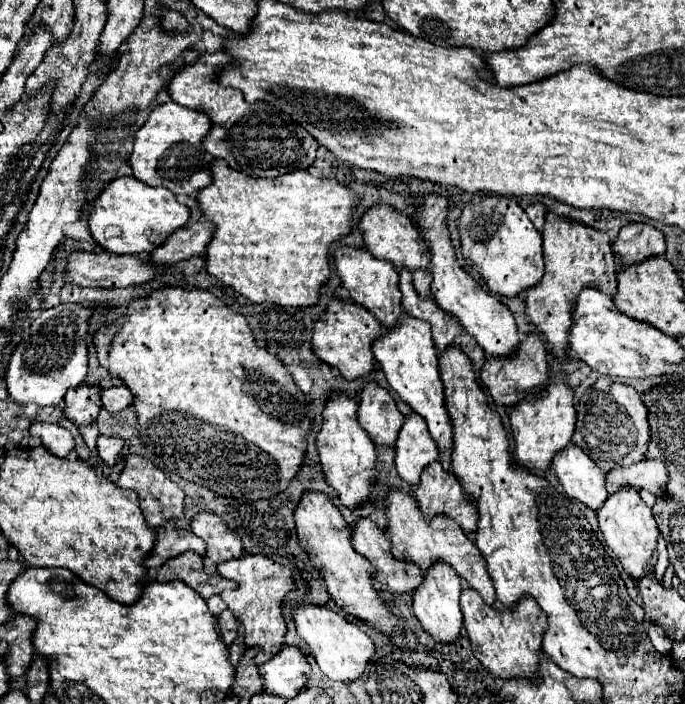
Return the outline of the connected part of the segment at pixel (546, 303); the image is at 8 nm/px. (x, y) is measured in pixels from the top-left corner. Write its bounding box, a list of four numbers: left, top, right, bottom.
[525,212,617,358]

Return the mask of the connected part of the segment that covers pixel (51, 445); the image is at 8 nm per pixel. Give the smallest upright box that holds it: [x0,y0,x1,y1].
[29,422,73,456]

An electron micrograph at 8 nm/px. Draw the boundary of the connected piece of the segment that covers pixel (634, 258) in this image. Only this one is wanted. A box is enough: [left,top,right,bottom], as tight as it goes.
[613,222,665,264]

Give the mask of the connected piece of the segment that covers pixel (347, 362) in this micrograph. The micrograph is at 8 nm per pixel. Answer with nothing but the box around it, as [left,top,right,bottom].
[311,300,383,380]

